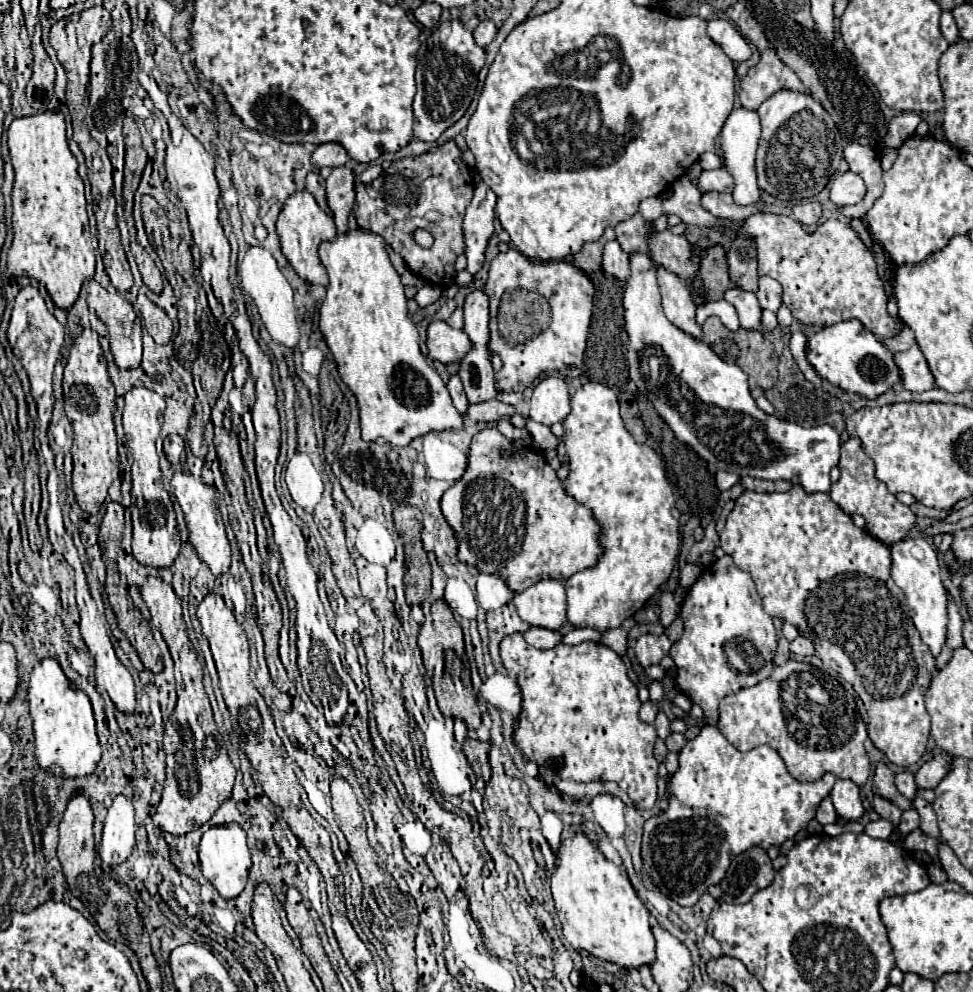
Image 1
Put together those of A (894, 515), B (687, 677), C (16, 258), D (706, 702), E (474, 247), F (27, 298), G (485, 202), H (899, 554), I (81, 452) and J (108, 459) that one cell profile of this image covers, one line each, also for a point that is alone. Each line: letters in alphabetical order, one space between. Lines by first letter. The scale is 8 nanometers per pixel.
A
B D
C
E G
F
H
I J

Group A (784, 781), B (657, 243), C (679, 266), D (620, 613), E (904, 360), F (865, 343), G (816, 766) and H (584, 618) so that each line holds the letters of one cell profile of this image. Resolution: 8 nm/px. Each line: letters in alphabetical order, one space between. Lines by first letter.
A
B C
D H
E
F
G

